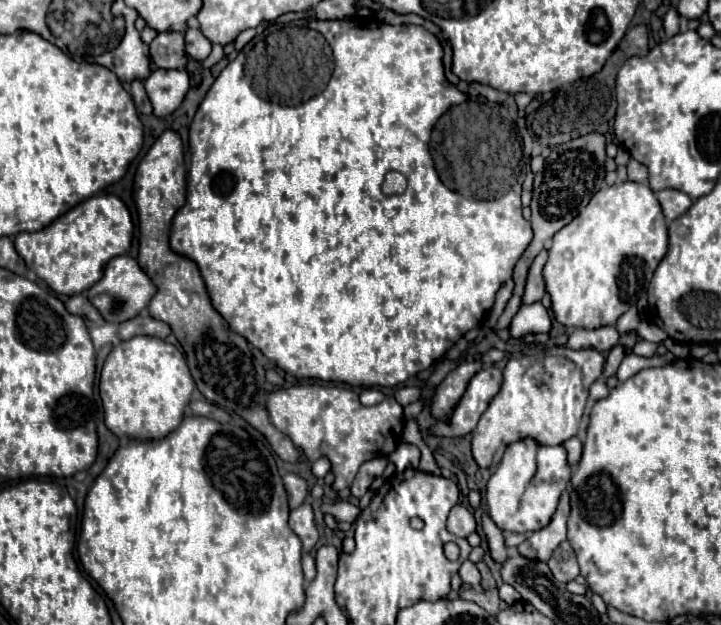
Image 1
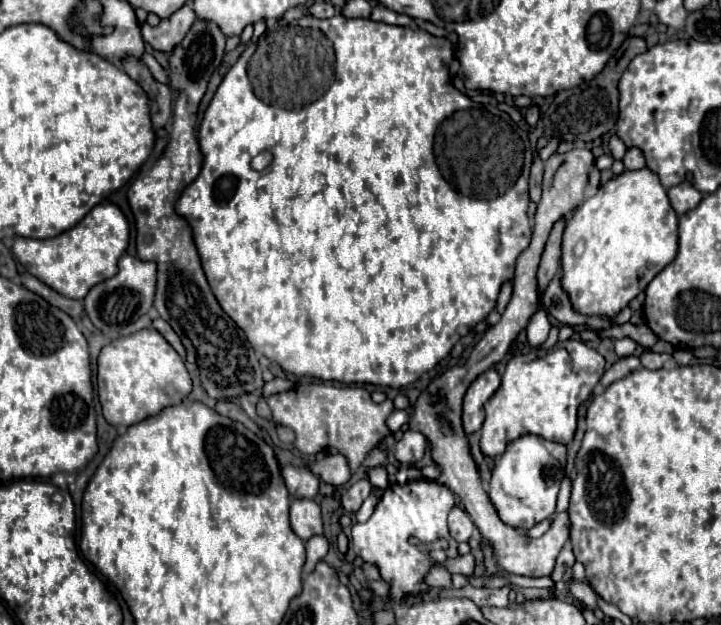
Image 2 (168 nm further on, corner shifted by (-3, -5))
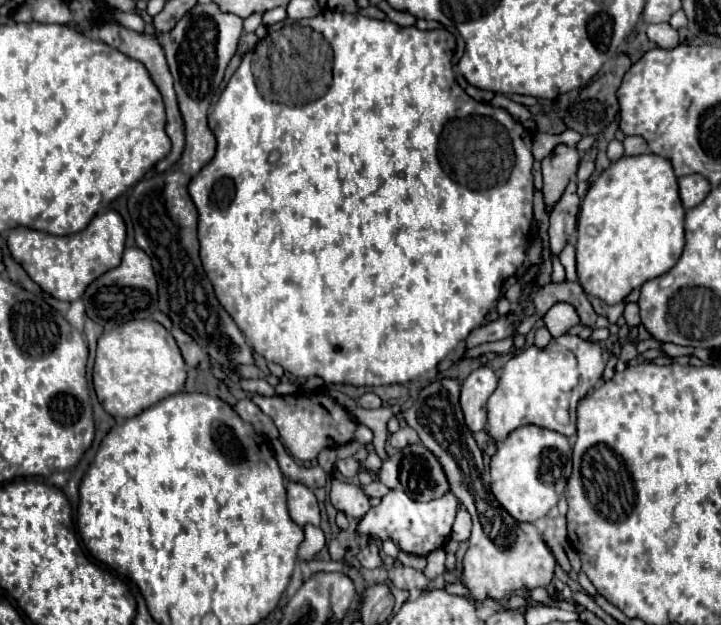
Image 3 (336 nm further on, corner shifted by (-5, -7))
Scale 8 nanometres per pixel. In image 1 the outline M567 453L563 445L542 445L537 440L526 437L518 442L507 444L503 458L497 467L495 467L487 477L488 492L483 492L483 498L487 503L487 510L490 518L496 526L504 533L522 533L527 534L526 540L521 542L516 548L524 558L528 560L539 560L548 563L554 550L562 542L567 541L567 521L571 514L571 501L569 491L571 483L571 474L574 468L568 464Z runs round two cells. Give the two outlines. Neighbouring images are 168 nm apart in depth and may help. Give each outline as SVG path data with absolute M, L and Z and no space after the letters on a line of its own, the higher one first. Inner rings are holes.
M526 437L507 444L503 458L487 477L488 492L483 492L490 518L504 533L537 532L552 519L560 495L570 488L574 468L568 464L563 445L542 445L537 440Z
M569 491L560 495L559 504L547 526L527 534L526 540L516 548L524 558L548 563L554 550L567 541L567 521L571 514Z

